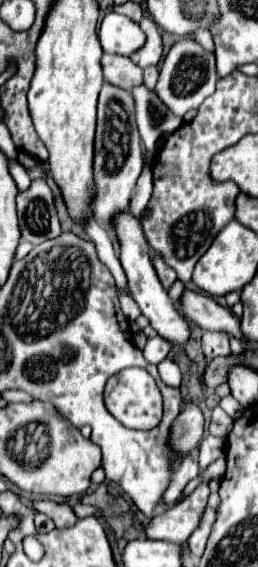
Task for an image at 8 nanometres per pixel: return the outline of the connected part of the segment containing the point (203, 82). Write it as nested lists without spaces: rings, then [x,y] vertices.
[[[187,37],[177,41],[165,55],[165,61],[159,69],[159,81],[155,93],[175,115],[183,117],[189,109],[199,109],[203,99],[215,91],[217,81],[219,77],[215,69],[215,55],[203,49],[193,37]]]

